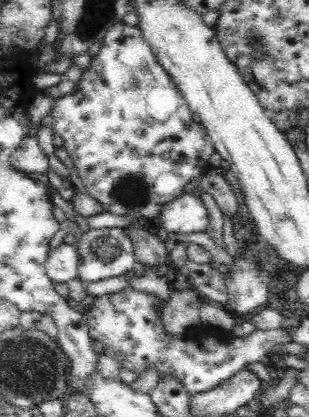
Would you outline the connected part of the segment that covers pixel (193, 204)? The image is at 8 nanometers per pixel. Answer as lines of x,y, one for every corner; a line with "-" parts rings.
183,193
165,203
158,215
159,224
167,233
187,234
204,232
209,224
207,209
200,197

